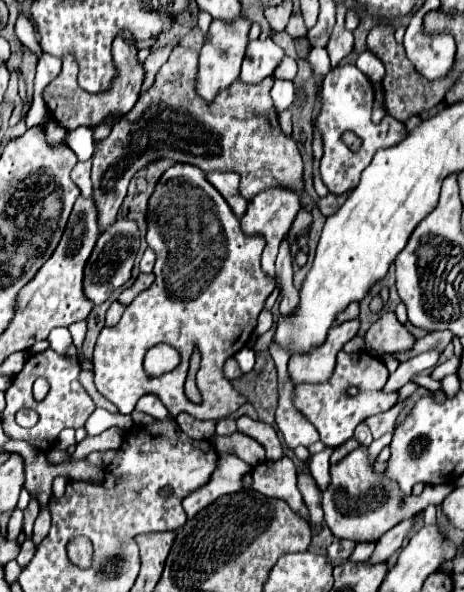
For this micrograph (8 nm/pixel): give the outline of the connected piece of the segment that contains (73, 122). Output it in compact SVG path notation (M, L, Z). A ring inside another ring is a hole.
M122 32L120 36L116 36L114 44L112 44L112 58L118 70L118 78L114 80L114 86L108 90L108 94L86 94L82 92L82 88L76 82L79 68L72 54L67 54L62 58L62 70L60 74L44 88L42 96L46 102L46 108L52 116L54 122L58 122L58 126L62 126L64 130L76 130L78 126L88 126L88 128L96 128L102 122L110 120L112 116L122 116L126 114L138 100L142 82L144 82L144 66L136 56L136 42L130 38L128 32Z

